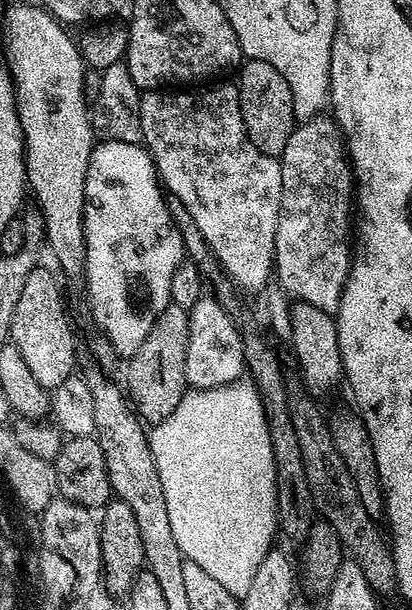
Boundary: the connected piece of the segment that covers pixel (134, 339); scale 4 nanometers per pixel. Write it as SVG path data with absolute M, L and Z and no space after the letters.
M100 140L93 147L90 154L90 162L86 170L86 190L84 191L84 241L86 242L86 262L84 263L84 274L82 277L82 285L88 291L88 308L92 311L92 316L96 319L96 324L100 327L100 332L105 336L107 347L113 353L116 352L123 358L130 358L138 350L138 346L142 346L142 342L146 338L146 334L150 334L150 326L154 326L154 318L158 318L158 314L162 314L162 310L166 310L166 306L170 302L170 278L174 278L174 270L178 270L180 264L185 263L186 255L183 246L183 240L180 232L176 229L175 222L167 210L167 202L165 200L166 192L162 187L157 174L156 164L152 160L152 155L148 153L148 149L140 144L131 144L130 142L114 142L113 140Z

